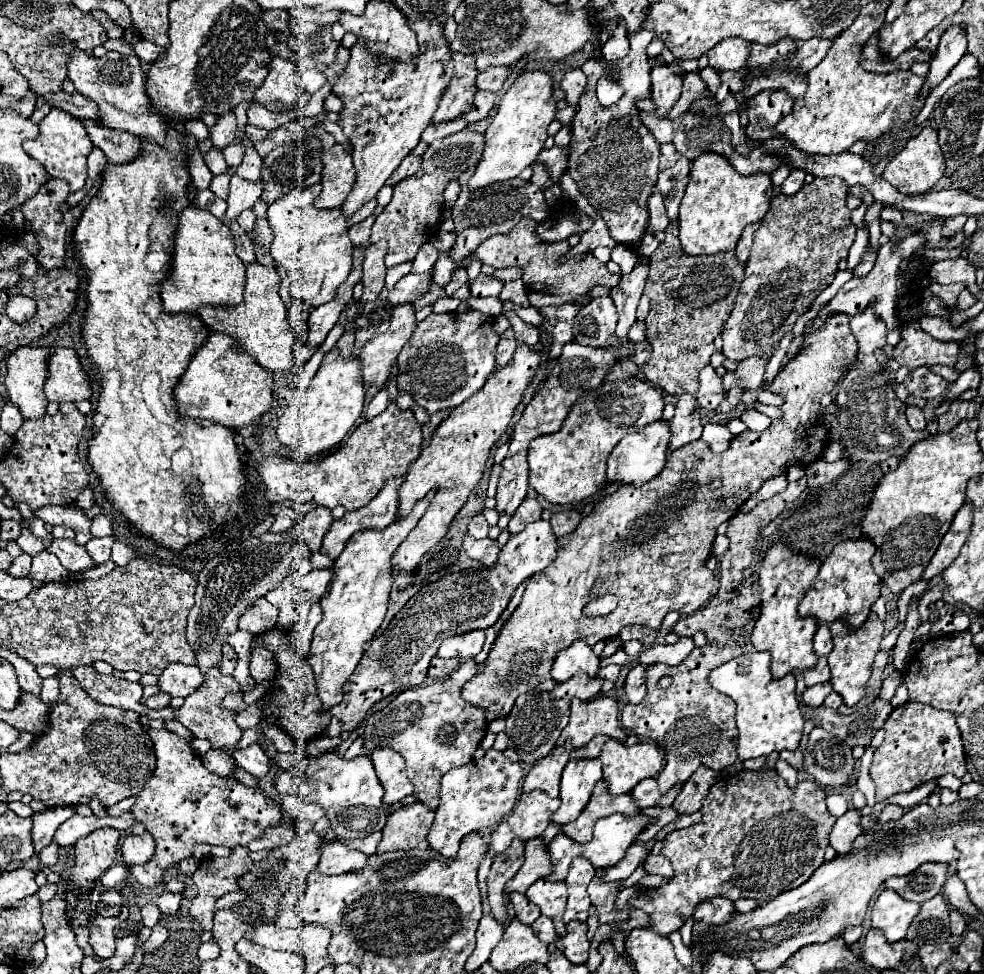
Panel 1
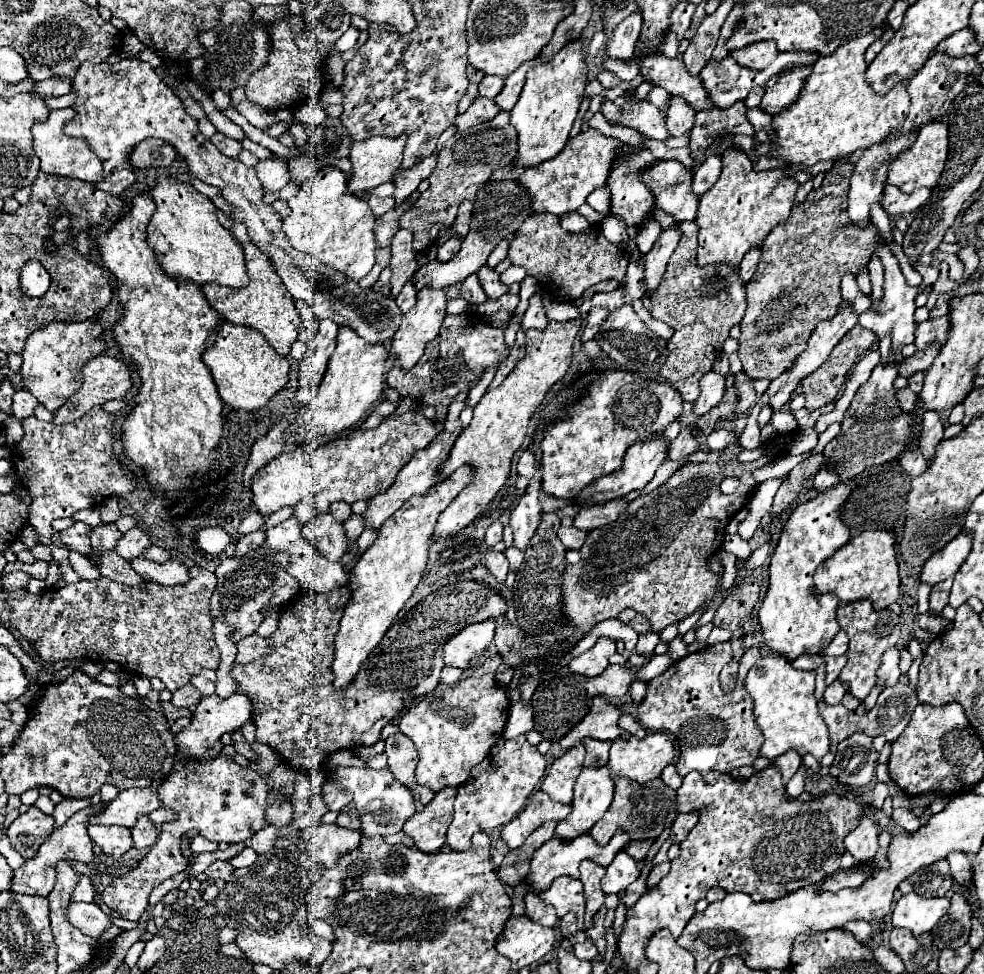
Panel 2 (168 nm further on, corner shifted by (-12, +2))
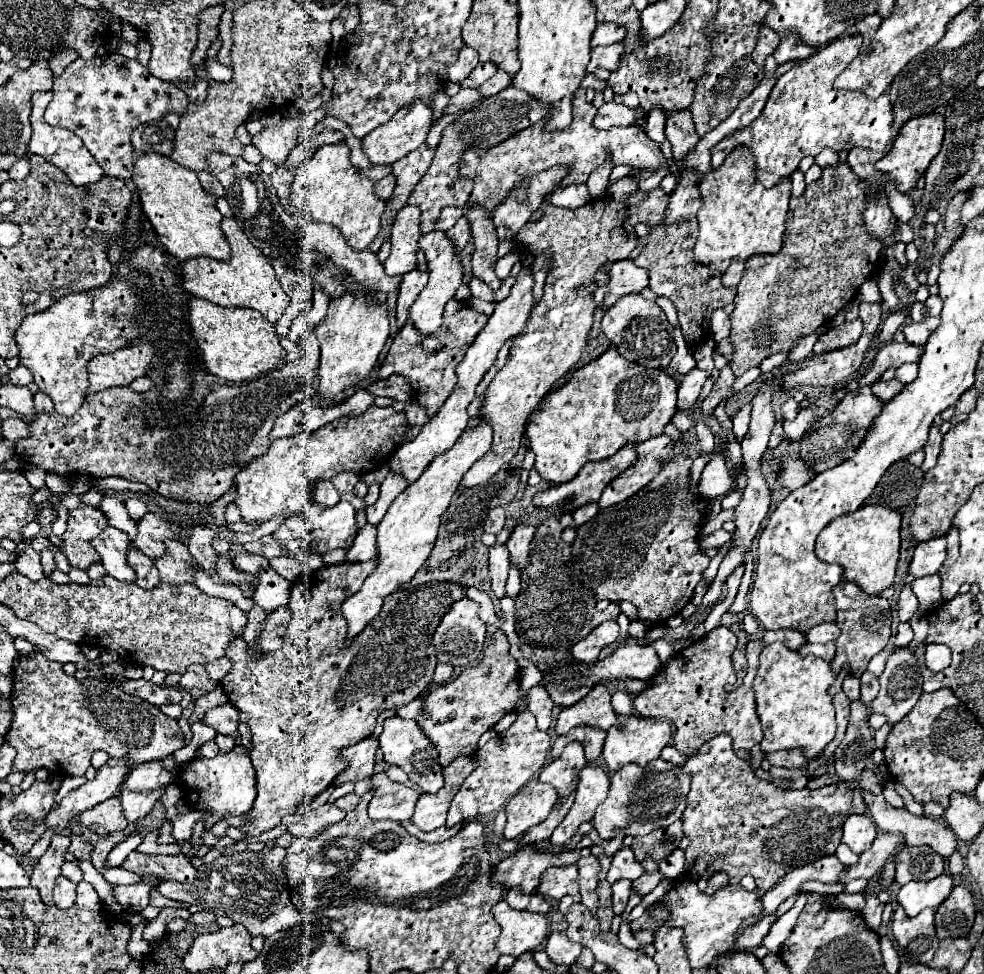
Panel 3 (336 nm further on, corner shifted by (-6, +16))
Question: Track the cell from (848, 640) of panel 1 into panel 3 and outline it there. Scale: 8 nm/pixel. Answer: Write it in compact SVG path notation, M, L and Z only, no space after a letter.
M845 580L833 588L833 596L837 602L837 624L841 628L841 636L835 642L837 654L831 662L831 670L839 674L843 664L849 664L851 676L859 678L865 672L869 660L879 654L891 638L891 606L885 598L867 596L861 588L857 588L857 584Z

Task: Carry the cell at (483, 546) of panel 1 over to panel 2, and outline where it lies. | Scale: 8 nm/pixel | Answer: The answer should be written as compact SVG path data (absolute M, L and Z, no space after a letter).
M487 550L487 554L485 554L485 566L489 568L489 572L495 576L495 580L499 584L505 582L505 576L509 572L509 562L507 562L507 558L505 558L503 552Z

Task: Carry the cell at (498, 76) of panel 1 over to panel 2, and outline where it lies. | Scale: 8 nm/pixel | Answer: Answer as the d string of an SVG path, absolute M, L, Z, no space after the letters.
M485 76L479 84L479 96L483 98L495 98L495 94L501 92L501 86L505 84L505 78L497 78L497 76Z

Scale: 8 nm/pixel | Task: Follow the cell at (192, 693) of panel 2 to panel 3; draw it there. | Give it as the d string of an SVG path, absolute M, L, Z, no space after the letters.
M191 666L191 668L187 668L187 672L185 672L185 674L181 676L181 680L179 680L179 686L181 686L183 690L199 688L199 690L209 692L209 690L215 688L215 684L219 684L219 682L209 680L203 666Z

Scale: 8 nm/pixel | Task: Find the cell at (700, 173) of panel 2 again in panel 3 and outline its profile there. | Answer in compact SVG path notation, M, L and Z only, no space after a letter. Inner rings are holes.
M845 36L833 40L815 56L801 60L797 66L787 70L777 80L781 84L772 89L759 117L747 128L741 128L739 132L725 136L719 144L715 144L715 148L711 148L711 168L719 168L725 156L735 146L745 144L751 148L755 157L757 180L765 188L771 188L777 184L779 178L789 177L793 170L797 170L799 162L805 156L817 156L825 146L833 148L835 152L851 150L857 146L883 152L893 138L893 106L889 102L889 94L885 92L879 98L871 100L869 96L863 96L863 92L859 90L833 88L835 78L859 54L861 42L861 36ZM783 82L789 82L789 88Z

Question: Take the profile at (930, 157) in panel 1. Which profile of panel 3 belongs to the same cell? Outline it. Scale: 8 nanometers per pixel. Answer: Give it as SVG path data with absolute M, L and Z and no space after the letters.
M941 114L917 116L909 122L905 122L903 128L899 130L899 136L893 142L893 148L889 150L887 156L883 156L877 162L877 168L881 172L891 172L891 178L895 180L895 186L897 186L899 192L907 192L907 190L915 188L915 182L923 176L929 162L937 156L937 152L941 148L941 142L943 142L943 134L945 134L945 126L943 126L943 116Z

